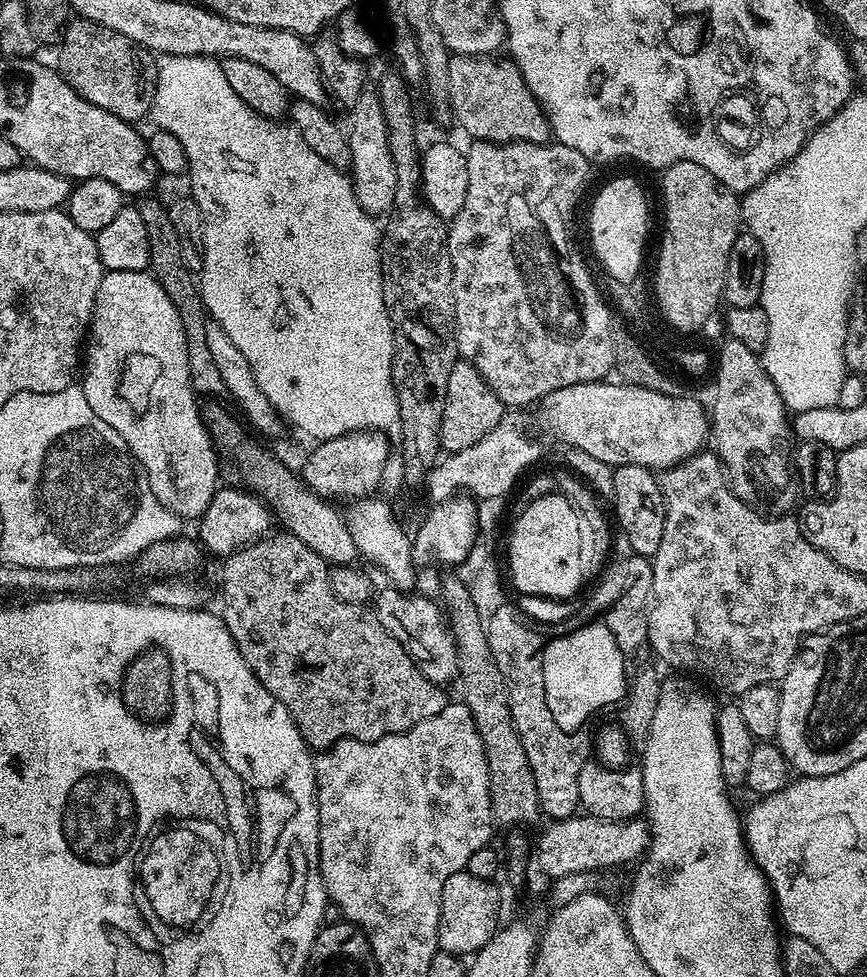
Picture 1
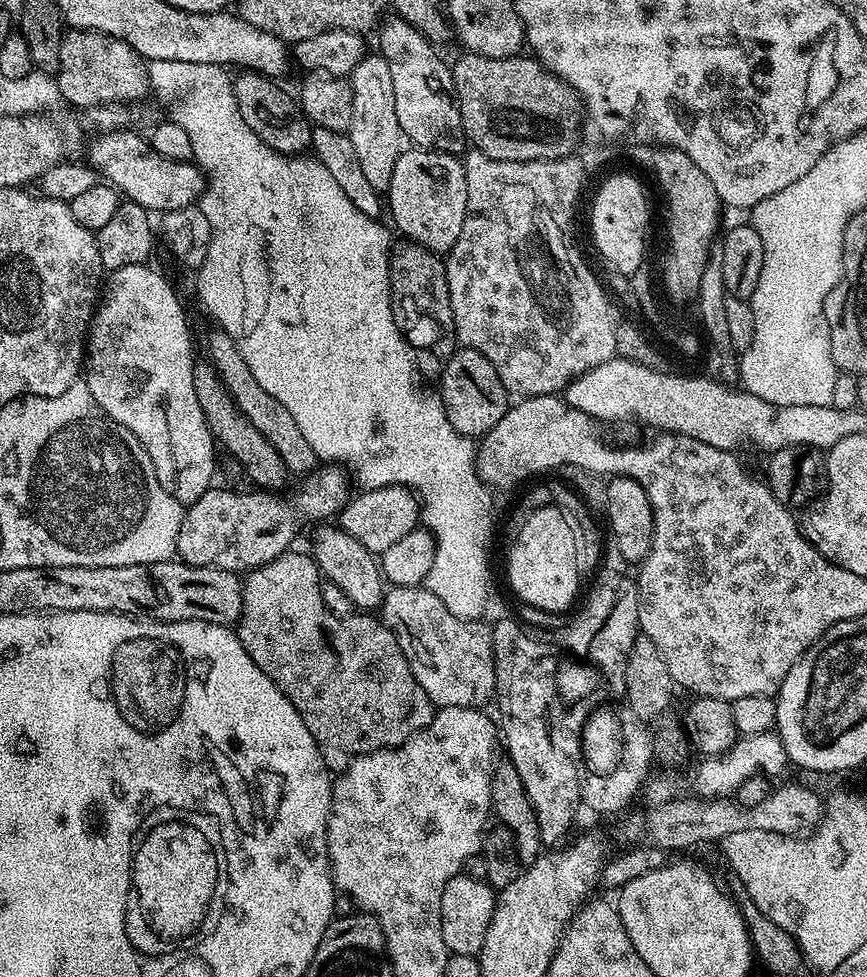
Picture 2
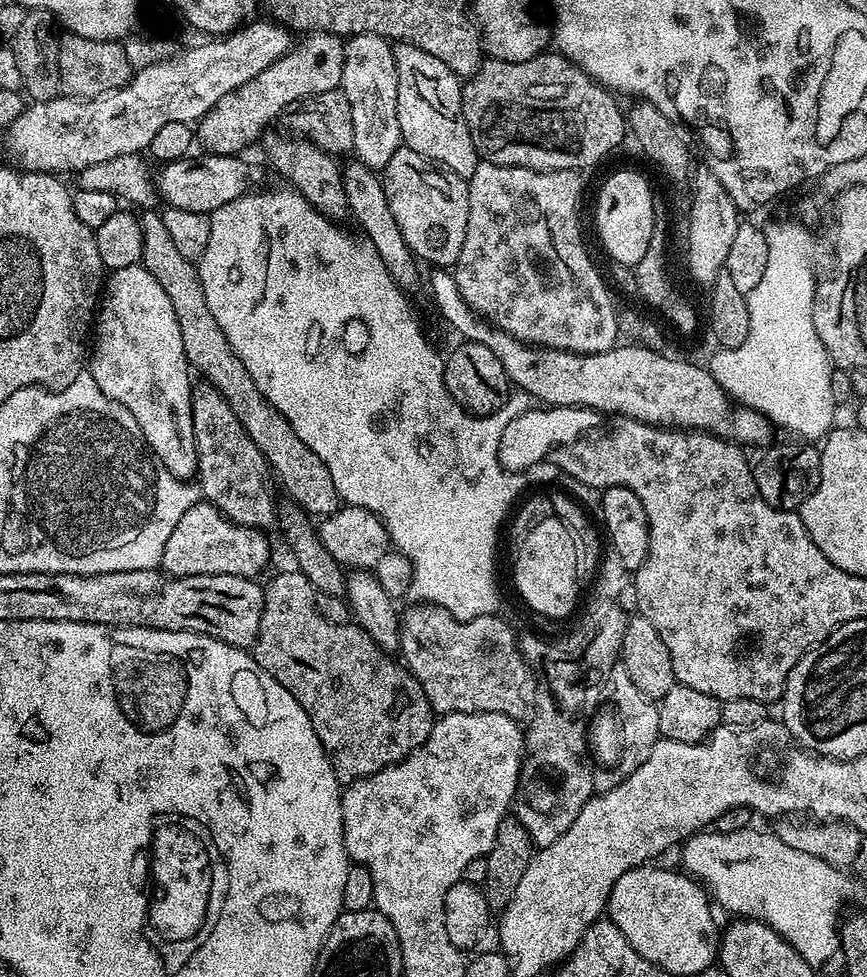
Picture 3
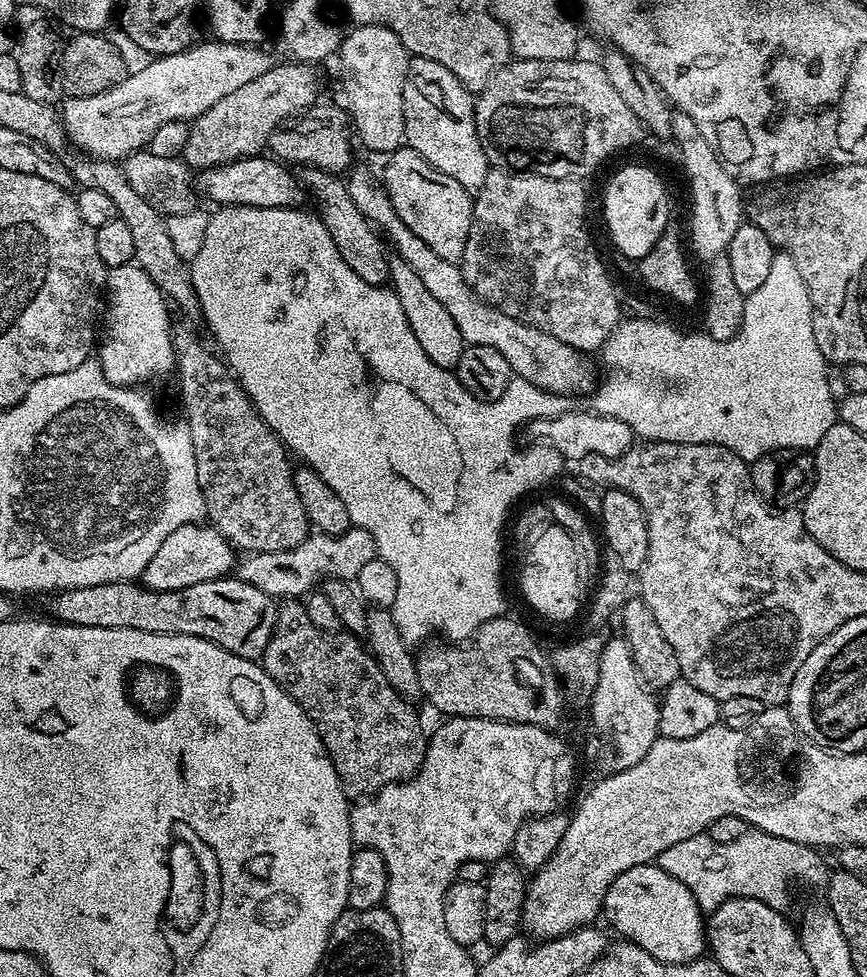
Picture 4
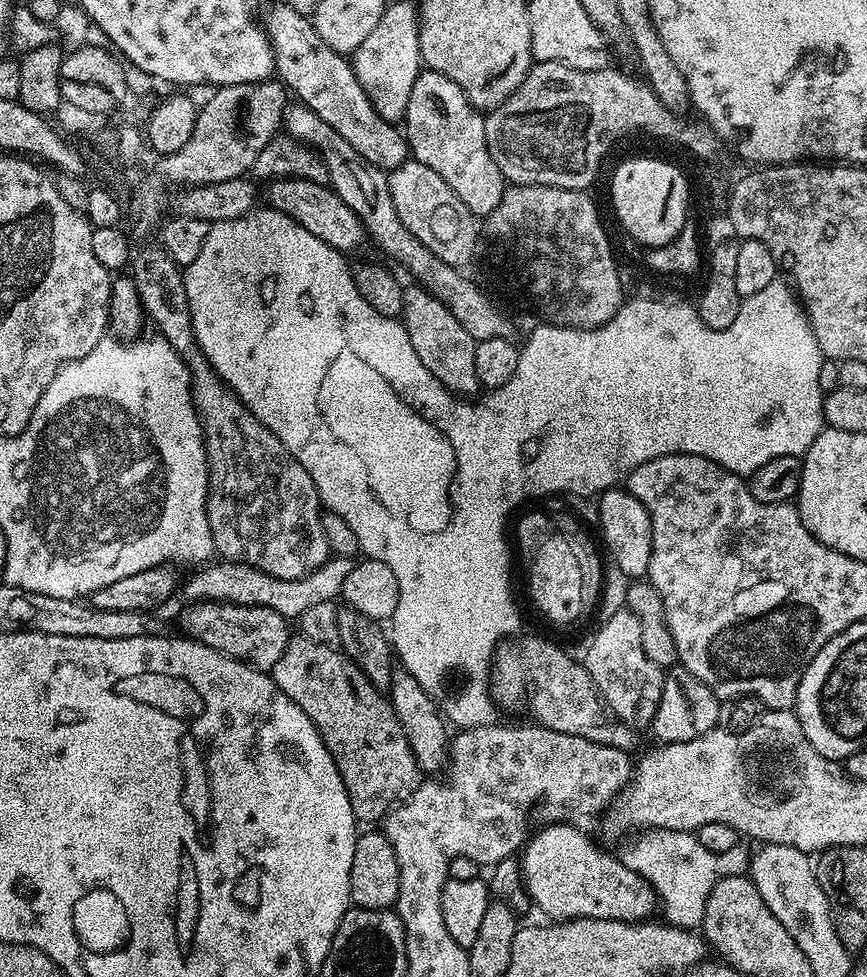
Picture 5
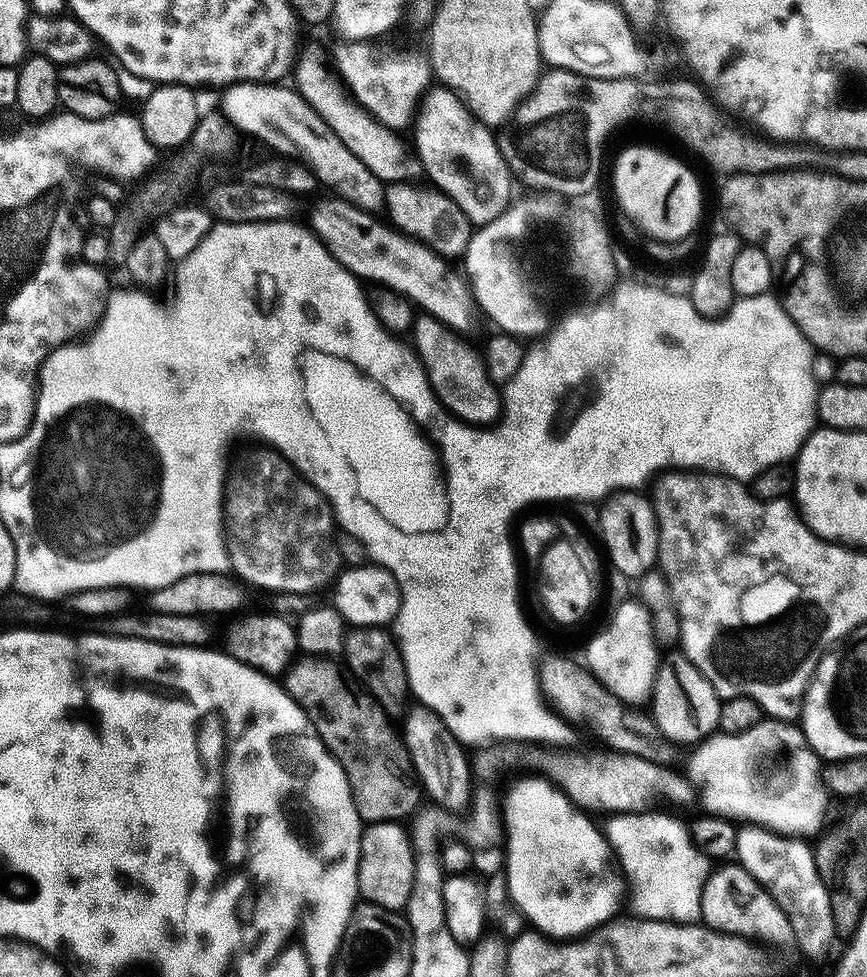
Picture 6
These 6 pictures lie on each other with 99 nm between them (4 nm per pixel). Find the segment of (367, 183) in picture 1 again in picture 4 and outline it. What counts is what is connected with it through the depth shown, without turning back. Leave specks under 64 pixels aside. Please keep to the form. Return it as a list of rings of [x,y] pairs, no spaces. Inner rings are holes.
[[[366,24],[353,27],[338,51],[344,92],[357,141],[374,151],[390,154],[404,140],[404,90],[410,54],[388,27]]]

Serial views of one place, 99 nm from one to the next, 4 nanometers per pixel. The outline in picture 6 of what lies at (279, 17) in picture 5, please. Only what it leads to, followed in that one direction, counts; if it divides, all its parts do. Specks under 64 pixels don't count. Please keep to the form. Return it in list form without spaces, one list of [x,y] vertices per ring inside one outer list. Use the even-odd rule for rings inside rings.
[[[312,48],[309,52],[306,50],[299,55],[294,65],[295,76],[295,87],[304,101],[324,121],[325,129],[333,132],[344,143],[346,150],[350,150],[350,154],[354,154],[354,158],[358,158],[362,166],[370,170],[370,174],[384,181],[385,185],[411,184],[424,176],[424,167],[419,156],[413,154],[409,145],[407,148],[396,137],[399,135],[393,129],[377,122],[359,104],[349,99],[333,71],[324,65],[324,56],[318,49]]]

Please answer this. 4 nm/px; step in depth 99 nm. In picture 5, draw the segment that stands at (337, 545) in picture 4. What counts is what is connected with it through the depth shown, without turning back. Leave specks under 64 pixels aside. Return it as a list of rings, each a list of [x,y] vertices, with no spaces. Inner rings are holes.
[[[332,556],[321,568],[306,574],[297,580],[274,578],[257,568],[251,568],[238,562],[221,559],[220,564],[205,563],[197,567],[188,581],[183,581],[184,596],[188,602],[201,600],[223,600],[225,604],[241,604],[242,606],[262,606],[282,614],[286,618],[298,618],[310,610],[310,606],[318,606],[323,600],[335,601],[344,591],[346,574],[350,574],[353,561],[347,556]]]

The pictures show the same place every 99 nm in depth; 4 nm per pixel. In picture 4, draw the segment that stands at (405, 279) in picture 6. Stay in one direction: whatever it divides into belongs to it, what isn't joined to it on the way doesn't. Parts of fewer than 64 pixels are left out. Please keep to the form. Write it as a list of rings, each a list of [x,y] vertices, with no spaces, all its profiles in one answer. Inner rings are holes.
[[[267,155],[249,156],[243,160],[232,160],[230,163],[218,168],[203,169],[199,173],[200,186],[198,182],[198,188],[200,192],[201,190],[204,191],[213,200],[213,205],[216,206],[235,206],[237,208],[295,208],[303,205],[303,200],[306,200],[306,192],[299,179],[293,173],[291,176],[287,170],[289,171],[281,161],[275,158],[269,158]]]

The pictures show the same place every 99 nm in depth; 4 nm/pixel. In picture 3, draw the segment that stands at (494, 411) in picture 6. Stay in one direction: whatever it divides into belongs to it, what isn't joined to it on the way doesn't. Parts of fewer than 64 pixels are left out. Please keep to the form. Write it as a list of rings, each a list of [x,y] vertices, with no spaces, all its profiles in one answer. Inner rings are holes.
[[[357,160],[351,162],[348,166],[345,165],[342,172],[343,189],[346,191],[349,215],[358,222],[364,232],[362,234],[365,239],[368,239],[374,246],[383,265],[386,266],[387,272],[391,274],[396,284],[405,292],[411,292],[419,280],[421,283],[422,274],[420,276],[416,268],[417,259],[409,250],[402,232],[398,230],[398,224],[394,221],[394,214],[391,213],[389,203],[386,202],[383,181],[373,169],[367,168]]]

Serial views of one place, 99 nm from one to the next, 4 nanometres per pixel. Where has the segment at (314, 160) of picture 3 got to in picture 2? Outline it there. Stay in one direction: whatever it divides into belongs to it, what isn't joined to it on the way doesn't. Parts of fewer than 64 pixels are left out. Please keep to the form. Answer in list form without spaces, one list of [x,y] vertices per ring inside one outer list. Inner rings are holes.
[[[244,70],[239,75],[232,80],[232,93],[246,126],[250,126],[250,130],[262,138],[267,148],[272,148],[281,156],[292,158],[307,153],[312,146],[314,128],[307,119],[302,118],[297,97],[293,93],[291,96],[286,89],[279,88],[275,79],[262,72]]]

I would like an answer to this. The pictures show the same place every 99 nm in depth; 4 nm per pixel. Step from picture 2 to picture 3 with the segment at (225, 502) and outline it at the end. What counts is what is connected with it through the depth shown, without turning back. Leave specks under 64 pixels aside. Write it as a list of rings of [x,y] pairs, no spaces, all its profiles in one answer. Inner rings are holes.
[[[198,500],[182,514],[160,556],[161,569],[171,576],[230,574],[253,579],[271,561],[270,544],[261,529],[244,527],[221,515],[213,504]]]

